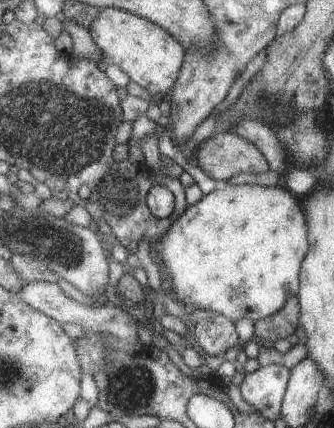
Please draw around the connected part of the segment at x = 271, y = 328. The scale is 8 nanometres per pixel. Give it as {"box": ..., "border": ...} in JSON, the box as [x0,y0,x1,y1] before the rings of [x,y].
{"box":[254,296,300,343],"border":[[[291,296],[275,314],[254,322],[255,336],[273,343],[278,340],[290,339],[293,337],[295,329],[300,326],[299,308],[296,296]]]}

